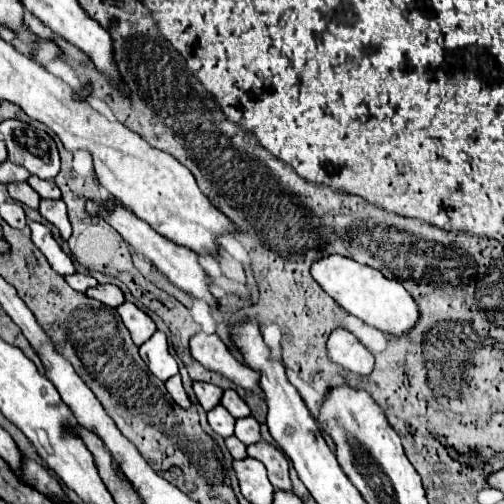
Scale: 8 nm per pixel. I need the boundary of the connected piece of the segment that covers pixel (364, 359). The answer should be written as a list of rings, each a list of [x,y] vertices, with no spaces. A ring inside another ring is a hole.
[[[335,328],[329,334],[327,354],[333,364],[339,364],[341,368],[359,376],[369,376],[375,366],[373,354],[359,342],[357,336],[343,328]]]

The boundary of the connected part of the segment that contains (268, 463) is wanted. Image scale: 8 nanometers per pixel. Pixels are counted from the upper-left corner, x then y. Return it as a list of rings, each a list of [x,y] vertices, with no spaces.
[[[255,442],[251,446],[247,446],[247,456],[257,458],[259,462],[265,464],[267,472],[269,472],[269,480],[275,488],[279,490],[291,490],[291,482],[289,482],[289,462],[283,456],[283,452],[279,448],[275,448],[269,442]]]

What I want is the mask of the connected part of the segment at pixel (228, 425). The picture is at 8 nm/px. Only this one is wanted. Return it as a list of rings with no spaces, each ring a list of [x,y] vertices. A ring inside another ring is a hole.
[[[217,404],[211,412],[207,412],[207,420],[209,420],[209,426],[223,438],[233,434],[233,416],[229,416],[229,412],[225,412],[221,404]]]

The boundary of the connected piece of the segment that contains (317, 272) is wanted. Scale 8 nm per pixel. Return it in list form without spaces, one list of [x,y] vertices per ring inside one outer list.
[[[327,254],[313,262],[311,276],[347,312],[351,312],[365,324],[369,324],[381,332],[387,332],[395,338],[405,336],[419,322],[421,312],[419,312],[415,298],[401,286],[401,282],[385,278],[377,268],[359,264],[357,260],[341,256],[341,254]]]

